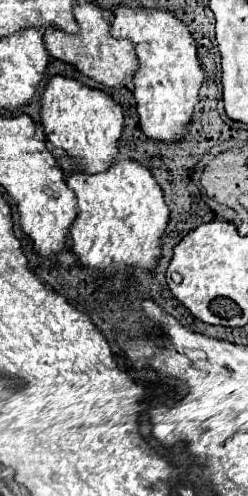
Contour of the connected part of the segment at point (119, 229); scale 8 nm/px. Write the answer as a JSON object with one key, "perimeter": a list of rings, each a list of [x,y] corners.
{"perimeter":[[[120,160],[110,170],[102,174],[80,174],[74,170],[74,174],[66,174],[66,184],[74,190],[78,198],[80,214],[74,220],[70,234],[72,234],[72,250],[80,258],[80,264],[84,268],[98,268],[104,292],[122,292],[128,284],[128,276],[124,274],[126,268],[142,268],[152,272],[156,268],[156,262],[162,252],[162,236],[168,226],[170,210],[164,202],[164,194],[160,186],[156,184],[154,176],[148,168],[142,164],[136,164],[134,160]]]}

